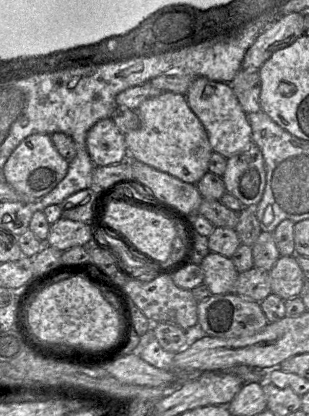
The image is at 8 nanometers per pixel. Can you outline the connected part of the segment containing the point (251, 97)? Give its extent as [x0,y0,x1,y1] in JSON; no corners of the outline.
[230,70,261,114]

